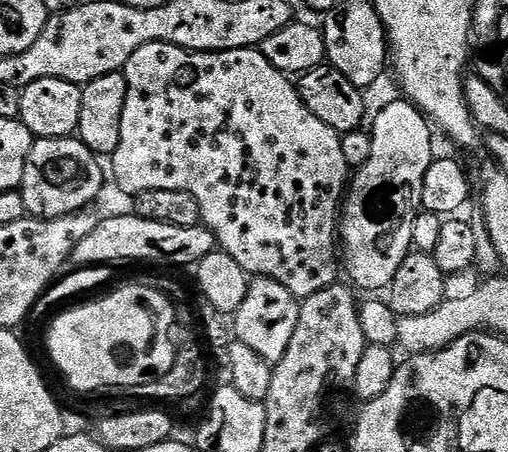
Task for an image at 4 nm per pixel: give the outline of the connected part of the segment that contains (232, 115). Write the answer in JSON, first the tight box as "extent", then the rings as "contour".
{"extent":[109,41,349,297],"contour":[[[160,41],[137,47],[137,51],[129,55],[129,63],[121,72],[127,80],[125,111],[121,111],[121,143],[117,143],[117,151],[109,157],[121,192],[138,195],[145,191],[185,191],[193,195],[193,199],[197,199],[197,207],[201,207],[199,220],[214,235],[216,246],[237,259],[237,263],[241,263],[243,270],[252,278],[273,279],[281,283],[281,287],[289,287],[294,297],[312,297],[317,295],[317,291],[336,284],[338,277],[335,276],[341,273],[341,261],[337,256],[337,226],[341,221],[341,206],[349,185],[349,167],[345,163],[345,151],[341,151],[343,138],[336,129],[321,123],[321,119],[305,107],[298,88],[288,74],[277,71],[277,67],[273,67],[273,63],[269,63],[258,48],[194,53],[192,49],[182,49]]]}

